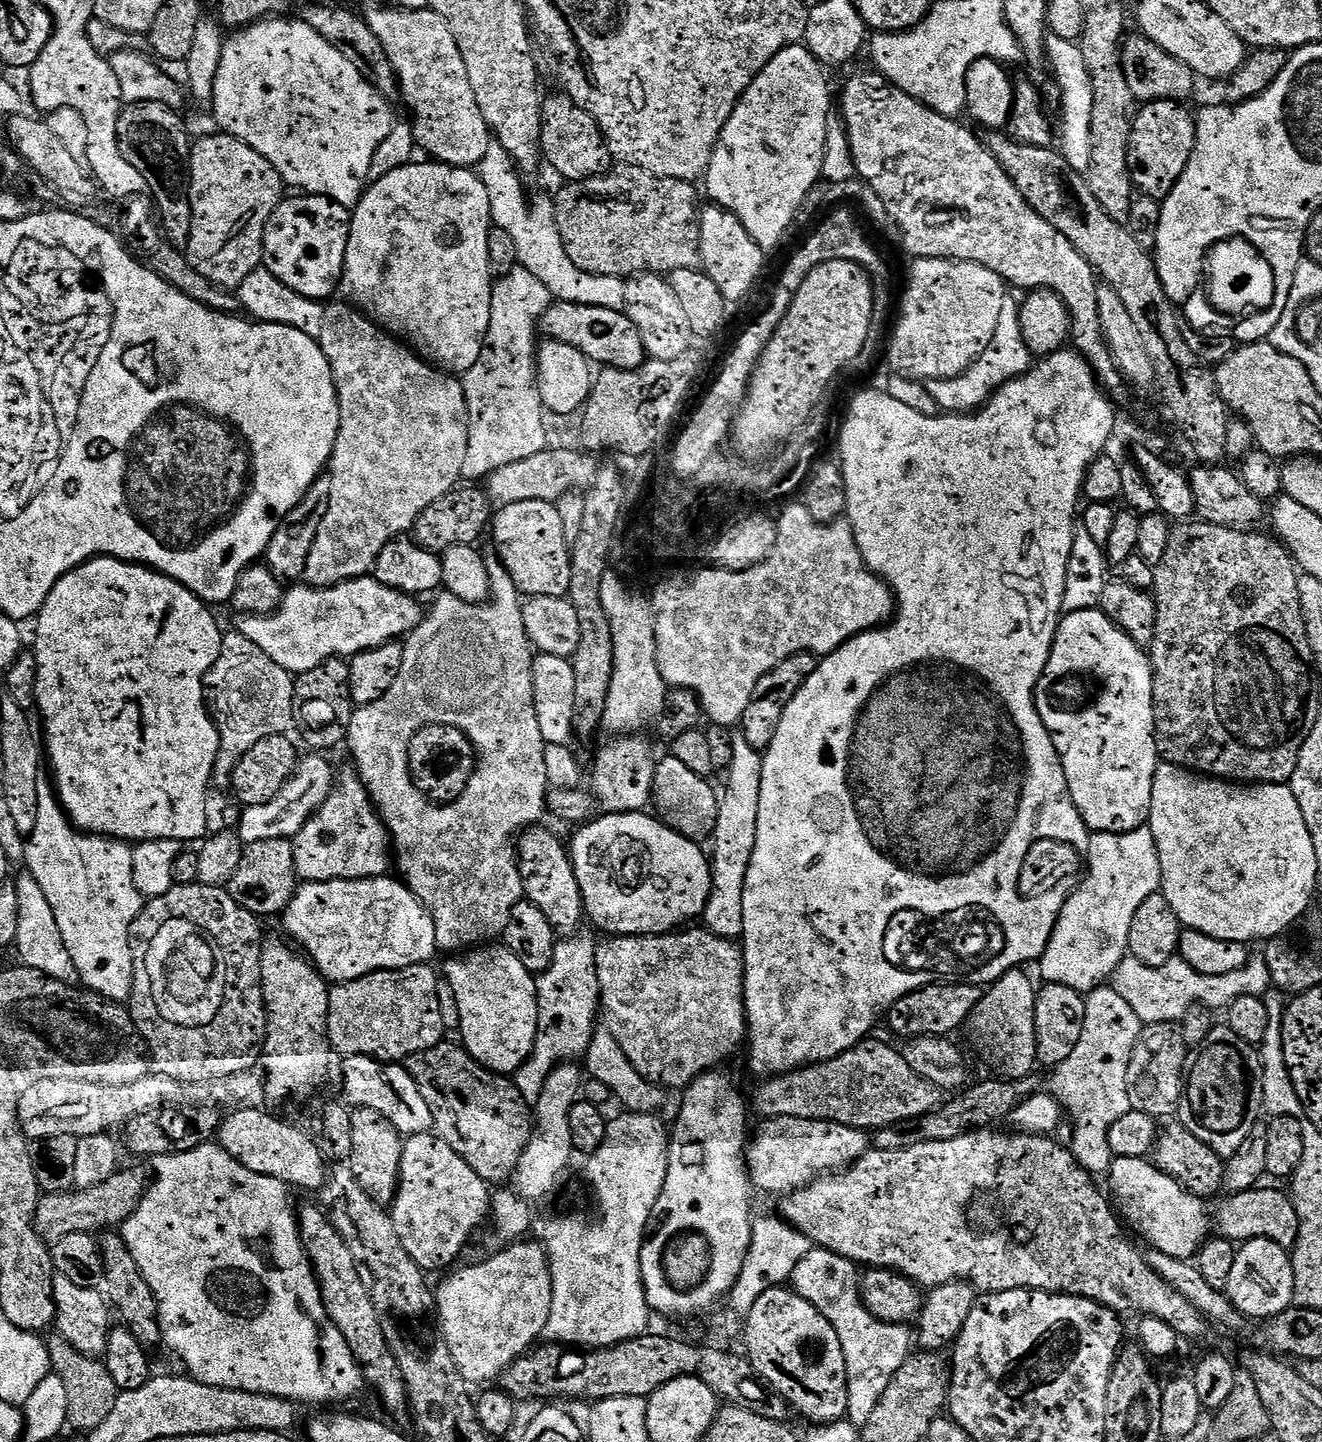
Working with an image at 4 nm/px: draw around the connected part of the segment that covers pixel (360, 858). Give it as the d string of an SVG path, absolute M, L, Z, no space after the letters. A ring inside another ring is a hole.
M339 788L294 837L296 871L305 881L345 880L385 871L390 860L390 833L367 788Z

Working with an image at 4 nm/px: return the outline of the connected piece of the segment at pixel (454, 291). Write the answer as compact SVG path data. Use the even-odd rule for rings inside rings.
M420 160L417 164L412 163L403 162L389 167L383 174L377 175L365 187L359 199L355 201L352 208L350 238L346 246L343 279L345 281L348 280L353 294L365 304L365 306L363 305L365 309L373 308L373 310L368 310L375 313L377 317L385 316L386 319L393 320L396 324L401 324L414 339L421 340L433 352L431 355L441 365L461 364L461 366L467 366L476 360L480 351L485 348L484 339L488 337L488 331L491 328L490 308L494 269L488 253L488 231L494 227L494 223L491 214L490 196L487 194L487 188L483 184L481 177L475 171L472 173L468 168L459 168L456 164L439 164L436 160Z

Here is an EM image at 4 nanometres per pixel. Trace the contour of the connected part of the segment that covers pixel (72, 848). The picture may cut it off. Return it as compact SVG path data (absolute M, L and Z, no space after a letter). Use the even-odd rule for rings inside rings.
M75 827L48 828L44 832L44 844L40 853L48 856L48 870L45 872L46 889L56 910L62 938L73 956L75 971L83 976L83 983L106 1000L128 1002L136 988L138 956L132 949L132 927L137 927L146 907L146 897L140 893L138 882L138 861L133 849L123 840L89 834Z

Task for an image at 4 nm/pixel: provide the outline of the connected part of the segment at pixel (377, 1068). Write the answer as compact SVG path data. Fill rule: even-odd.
M359 1054L349 1055L349 1060L342 1064L342 1074L344 1072L344 1092L347 1103L357 1109L370 1108L374 1112L382 1112L391 1123L408 1134L424 1134L436 1124L436 1112L432 1109L432 1100L424 1093L424 1088L420 1085L420 1080L407 1068L404 1062L389 1062L383 1058L374 1056L361 1056Z

